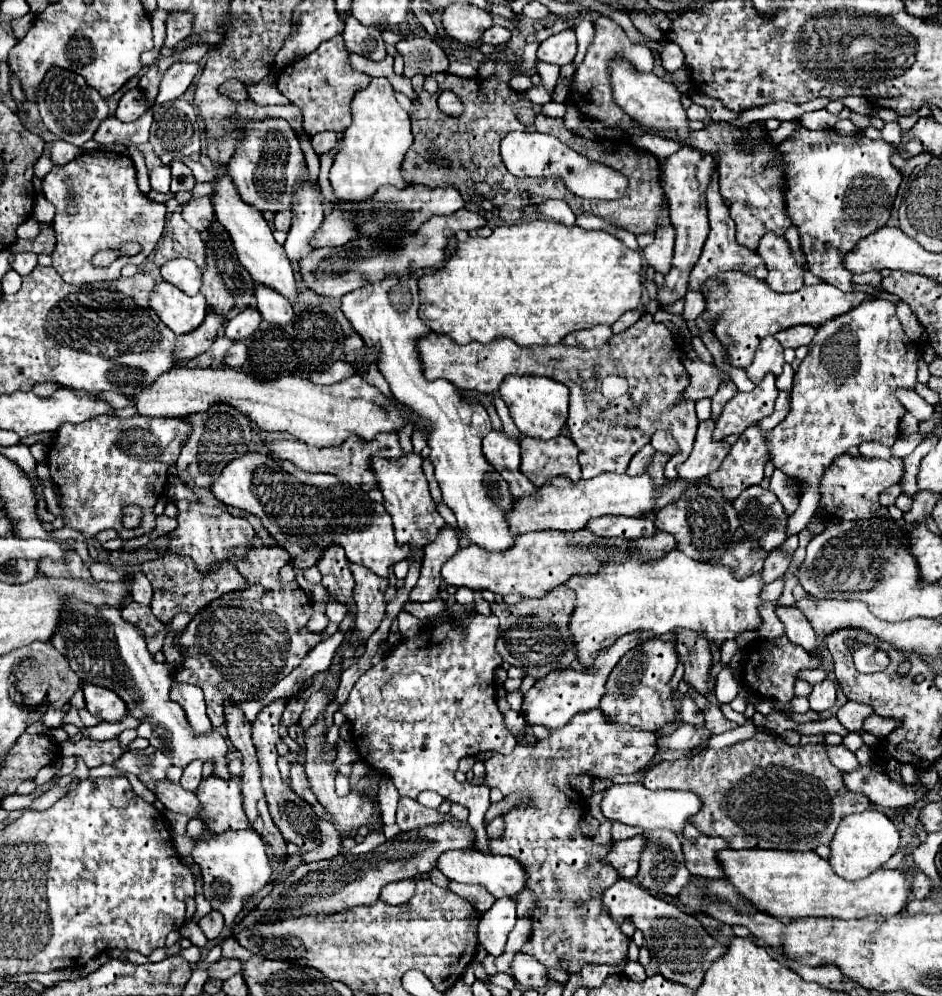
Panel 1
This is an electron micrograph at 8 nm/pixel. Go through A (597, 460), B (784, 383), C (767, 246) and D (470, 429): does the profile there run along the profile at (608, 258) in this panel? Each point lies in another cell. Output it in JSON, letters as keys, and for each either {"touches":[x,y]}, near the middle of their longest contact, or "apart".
{"A":{"touches":[492,340]},"B":"apart","C":"apart","D":{"touches":[419,315]}}

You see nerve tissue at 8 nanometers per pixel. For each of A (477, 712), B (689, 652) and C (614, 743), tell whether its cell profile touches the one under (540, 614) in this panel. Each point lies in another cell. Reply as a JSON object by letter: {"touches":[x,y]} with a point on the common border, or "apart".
{"A":{"touches":[496,650]},"B":"apart","C":"apart"}

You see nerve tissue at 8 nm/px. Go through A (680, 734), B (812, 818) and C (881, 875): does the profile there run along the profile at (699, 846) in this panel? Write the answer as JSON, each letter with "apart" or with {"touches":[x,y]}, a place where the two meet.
{"A":"apart","B":{"touches":[707,835]},"C":{"touches":[719,861]}}

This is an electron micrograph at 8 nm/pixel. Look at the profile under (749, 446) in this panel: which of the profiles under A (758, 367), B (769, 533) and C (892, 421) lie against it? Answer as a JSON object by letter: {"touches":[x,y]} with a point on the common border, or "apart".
{"A":"apart","B":{"touches":[743,490]},"C":{"touches":[767,445]}}

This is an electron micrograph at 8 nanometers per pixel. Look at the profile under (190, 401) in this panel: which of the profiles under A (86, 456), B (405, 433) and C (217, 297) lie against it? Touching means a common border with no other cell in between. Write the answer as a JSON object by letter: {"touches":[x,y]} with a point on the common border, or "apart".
{"A":{"touches":[158,417]},"B":{"touches":[405,426]},"C":"apart"}

